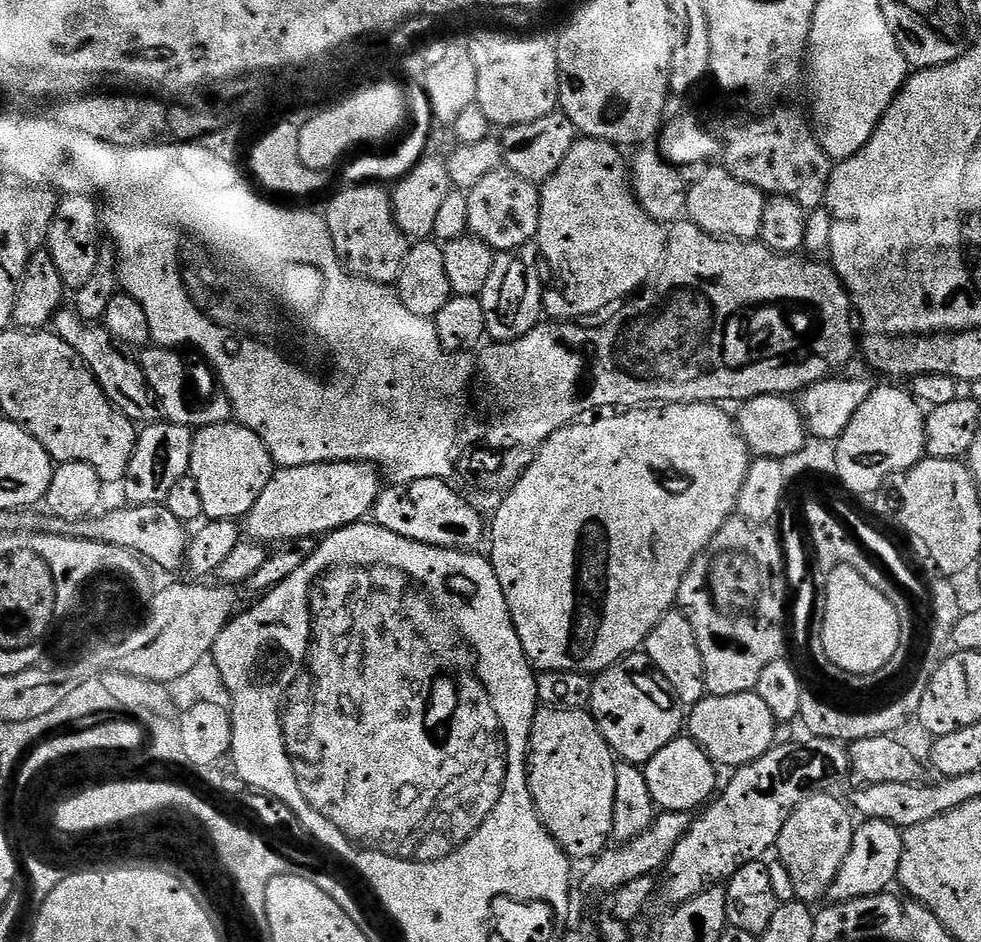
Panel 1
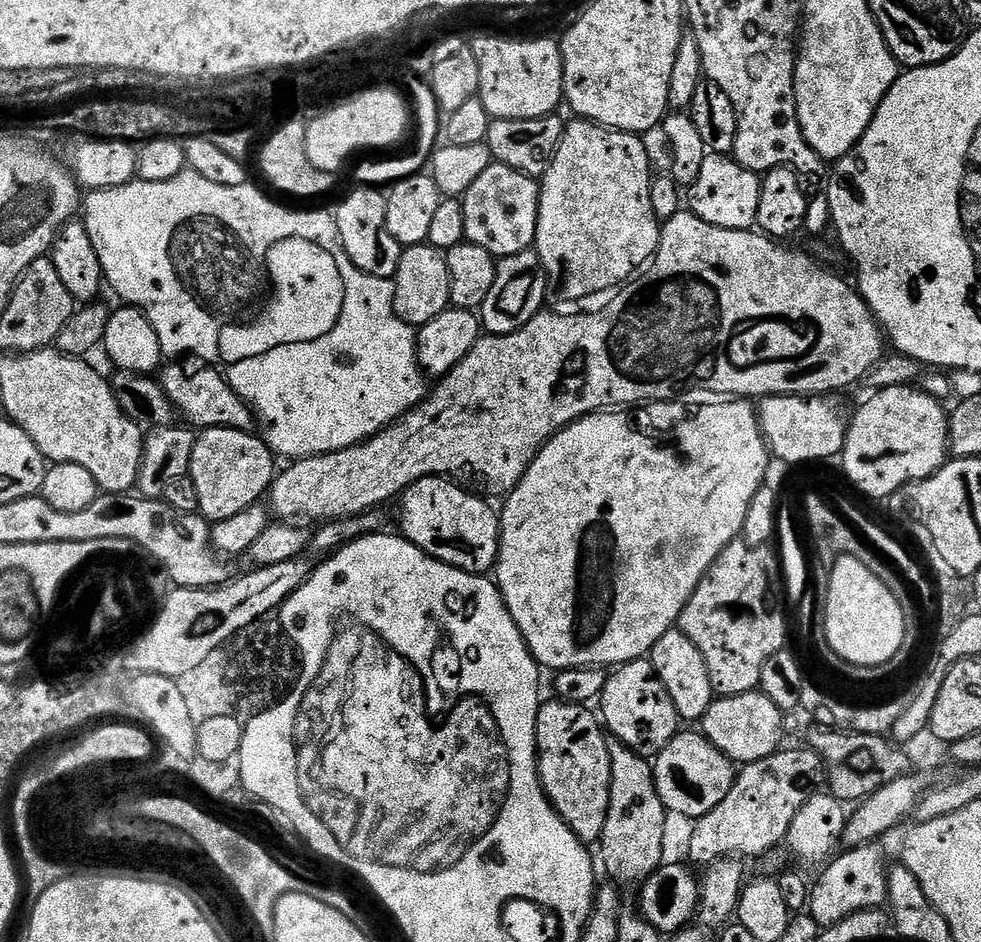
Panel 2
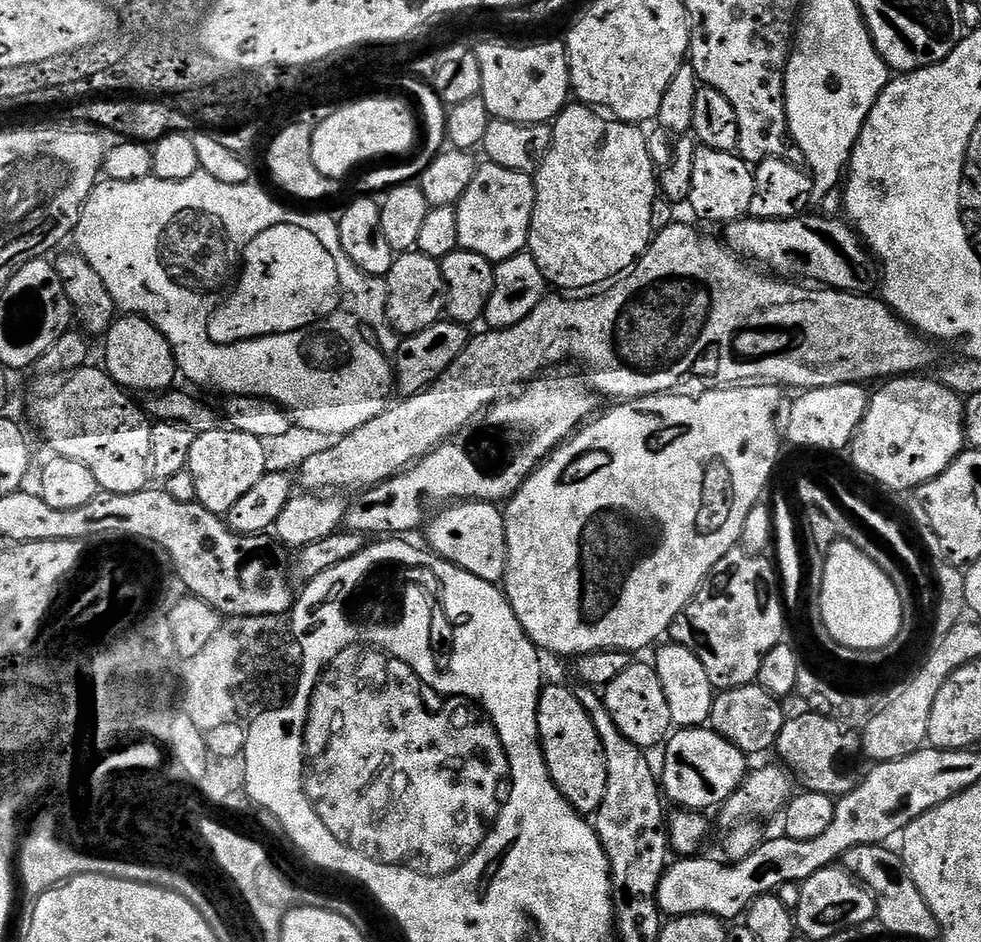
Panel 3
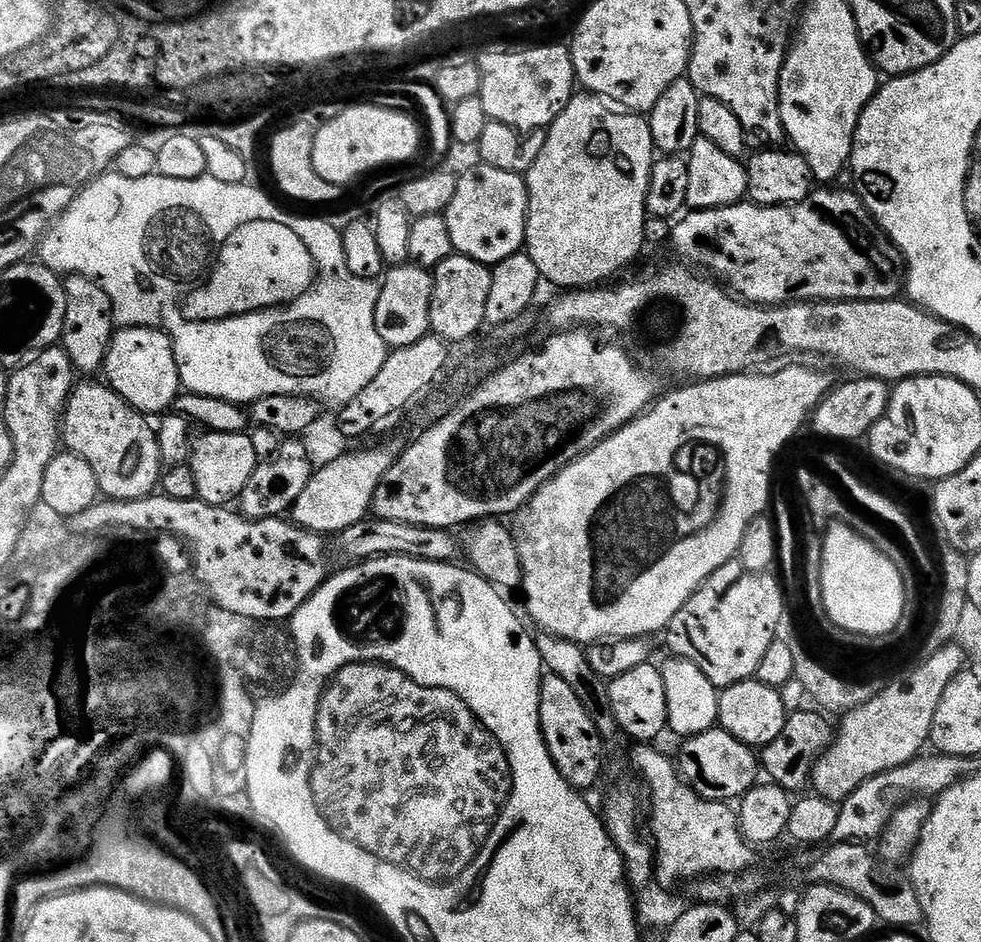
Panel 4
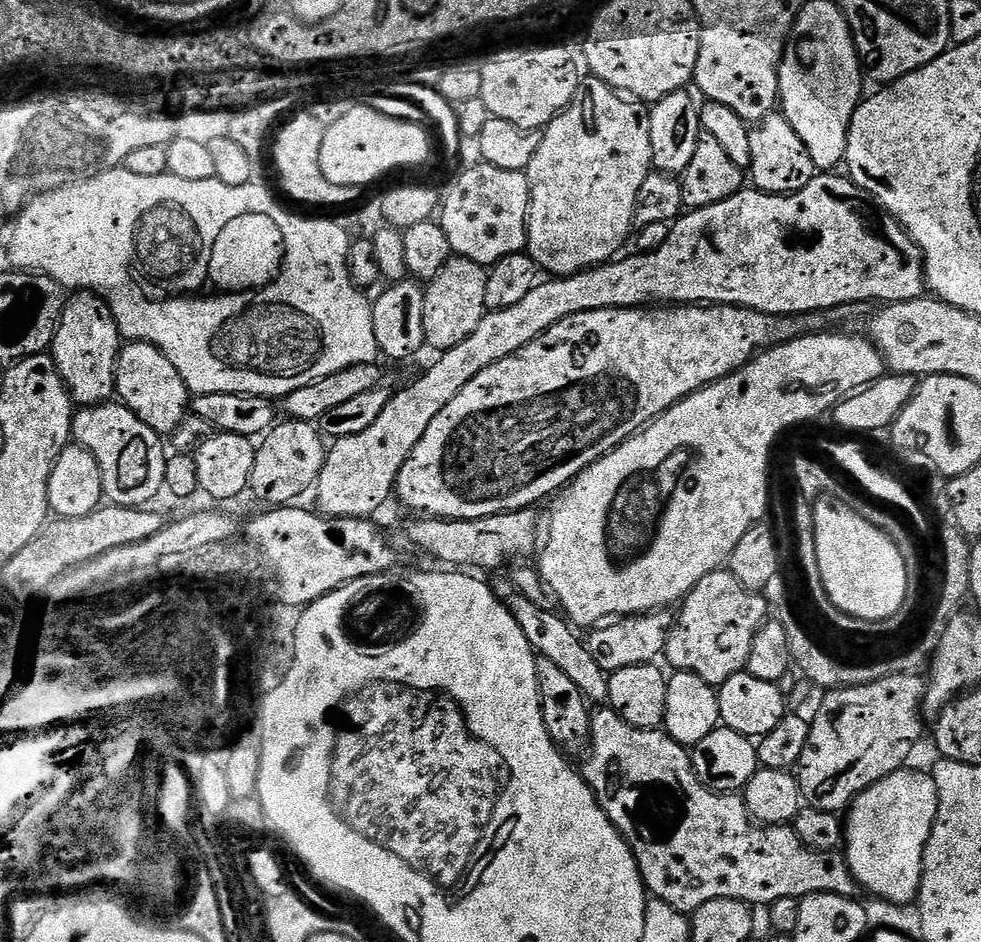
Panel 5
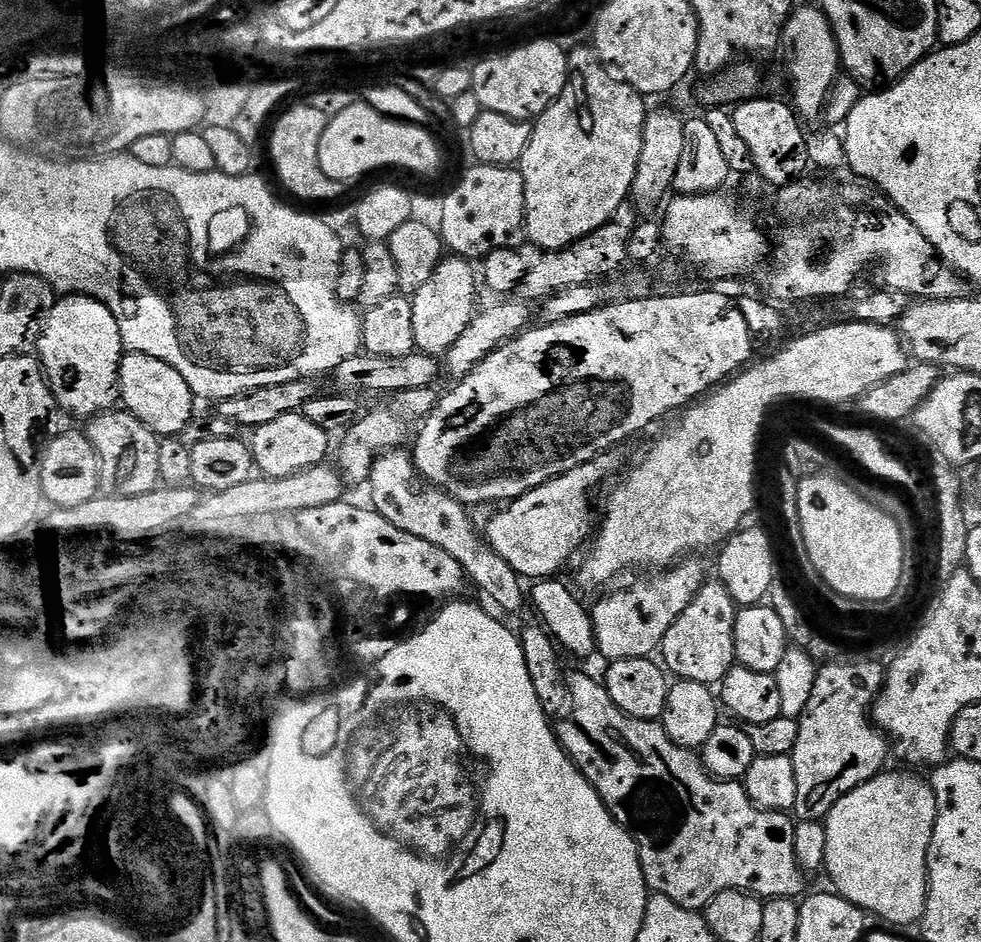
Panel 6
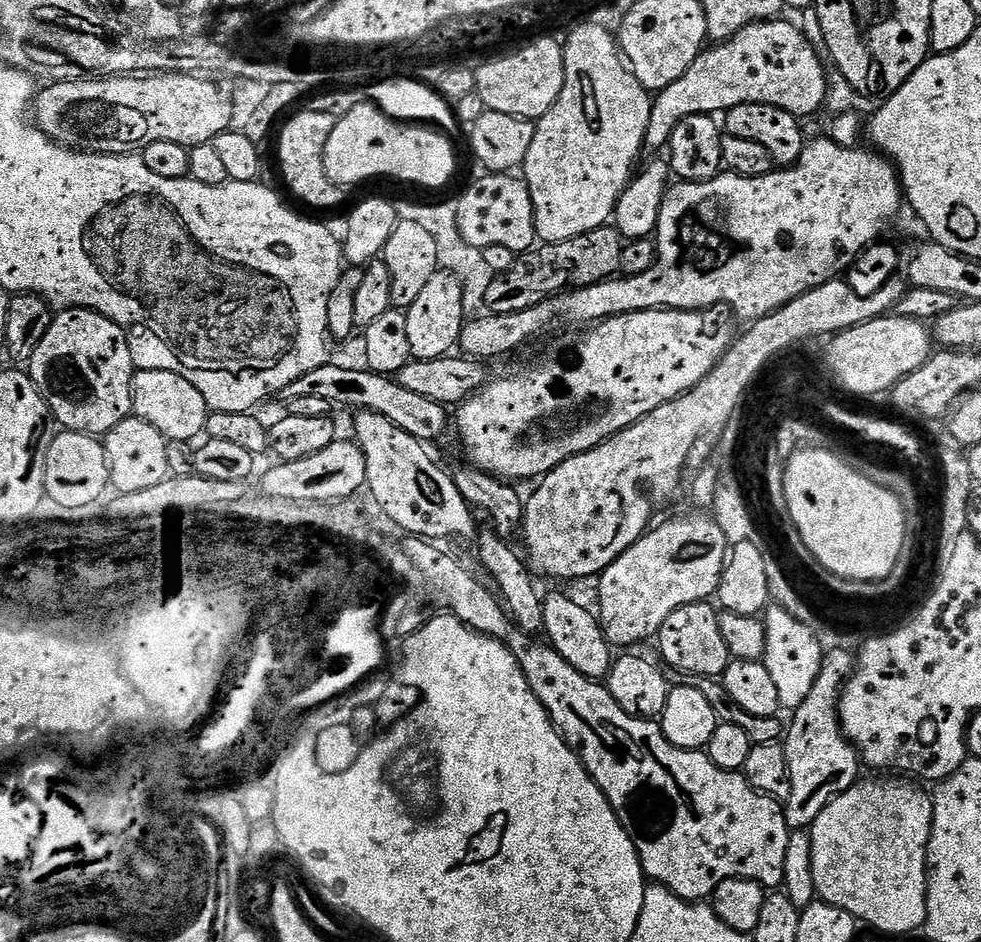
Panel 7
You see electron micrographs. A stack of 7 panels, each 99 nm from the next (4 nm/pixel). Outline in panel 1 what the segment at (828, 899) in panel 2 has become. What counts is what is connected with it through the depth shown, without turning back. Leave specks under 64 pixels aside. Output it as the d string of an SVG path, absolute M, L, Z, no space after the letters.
M864 820L854 834L850 854L842 864L842 870L836 876L836 882L830 893L833 901L866 898L879 892L887 892L897 883L900 863L904 853L904 834L890 822Z

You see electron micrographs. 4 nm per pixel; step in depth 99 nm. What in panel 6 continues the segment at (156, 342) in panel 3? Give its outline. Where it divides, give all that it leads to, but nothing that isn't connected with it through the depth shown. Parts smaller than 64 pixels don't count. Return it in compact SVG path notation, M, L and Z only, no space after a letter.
M125 355L124 361L120 363L120 398L123 407L160 438L183 435L194 420L194 397L186 378L182 378L182 374L174 370L174 366L158 362L158 358Z

